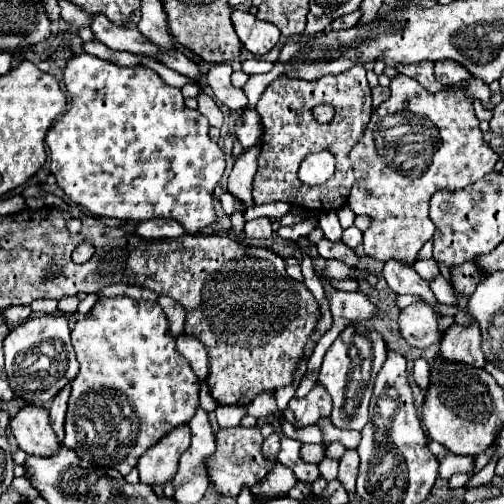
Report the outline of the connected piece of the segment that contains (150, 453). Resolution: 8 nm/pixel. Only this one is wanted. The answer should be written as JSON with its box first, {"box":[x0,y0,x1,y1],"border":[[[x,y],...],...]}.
{"box":[137,423,191,485],"border":[[[183,423],[175,429],[171,429],[163,439],[159,439],[157,445],[149,447],[137,463],[141,483],[147,485],[163,485],[173,479],[177,471],[177,461],[191,445],[191,427],[189,423]]]}

